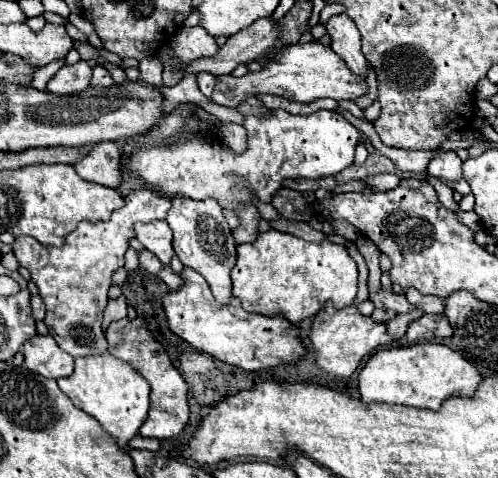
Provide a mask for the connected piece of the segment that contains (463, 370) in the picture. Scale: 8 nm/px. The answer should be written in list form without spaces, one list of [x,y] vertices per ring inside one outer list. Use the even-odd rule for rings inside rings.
[[[422,342],[404,348],[378,350],[360,370],[358,388],[364,404],[400,404],[412,408],[438,410],[448,398],[472,398],[482,376],[478,370],[466,362],[458,352],[444,344]]]

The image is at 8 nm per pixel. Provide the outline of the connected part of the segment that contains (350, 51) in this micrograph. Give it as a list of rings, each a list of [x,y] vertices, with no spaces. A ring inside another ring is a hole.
[[[332,16],[326,24],[326,30],[332,38],[332,50],[346,62],[352,74],[368,78],[368,60],[360,50],[360,32],[356,24],[346,16]]]

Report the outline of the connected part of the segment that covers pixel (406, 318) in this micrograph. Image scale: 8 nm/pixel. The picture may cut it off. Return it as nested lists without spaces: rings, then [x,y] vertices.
[[[408,312],[408,314],[398,314],[396,318],[392,318],[388,324],[386,324],[386,328],[388,328],[388,334],[394,338],[394,340],[400,340],[404,334],[406,334],[406,330],[408,330],[408,324],[412,322],[412,320],[416,320],[416,318],[420,318],[424,312]]]

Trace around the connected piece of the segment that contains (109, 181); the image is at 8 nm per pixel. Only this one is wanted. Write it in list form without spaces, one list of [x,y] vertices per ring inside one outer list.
[[[98,142],[88,150],[86,156],[76,160],[72,168],[78,172],[80,178],[88,182],[116,188],[122,180],[120,170],[118,170],[120,154],[122,150],[116,142]]]

